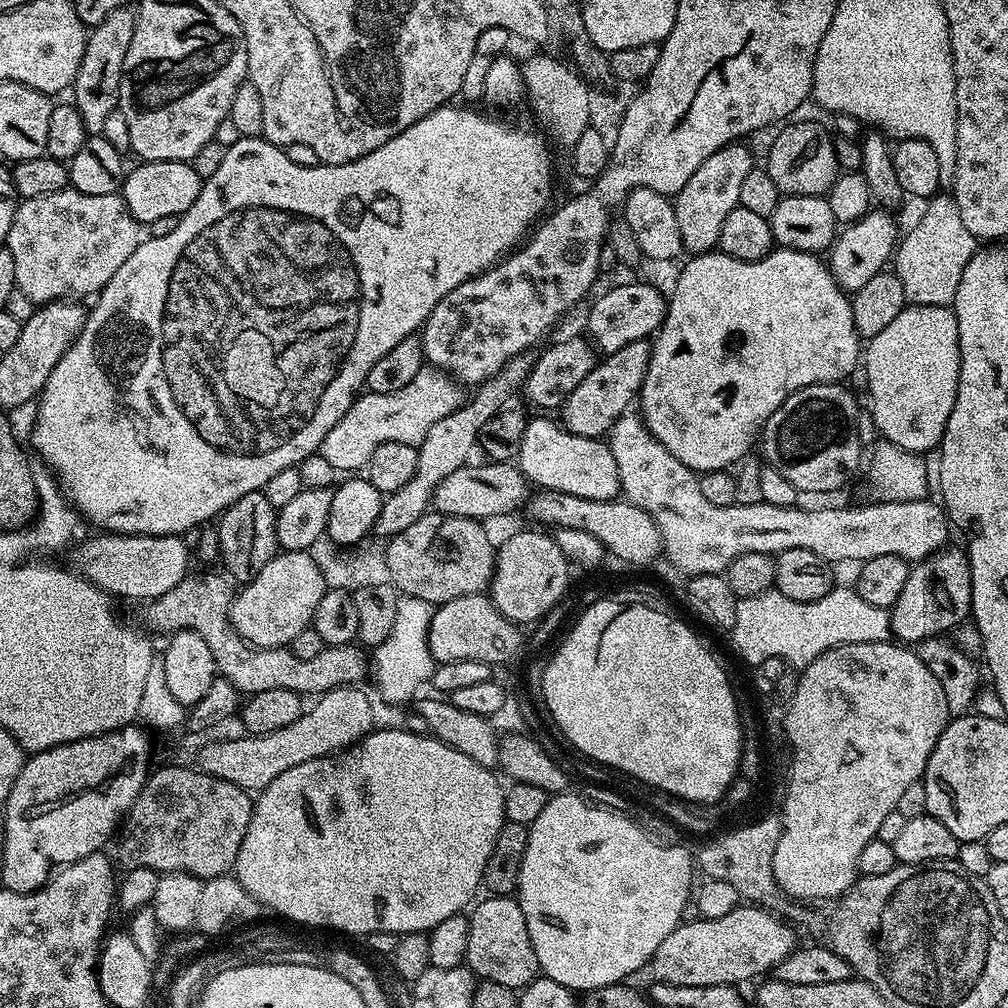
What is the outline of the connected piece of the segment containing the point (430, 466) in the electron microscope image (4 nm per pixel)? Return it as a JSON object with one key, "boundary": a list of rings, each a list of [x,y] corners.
{"boundary":[[[528,354],[510,358],[510,362],[506,362],[506,366],[498,370],[498,374],[485,380],[473,391],[476,393],[469,404],[467,401],[463,406],[446,414],[446,418],[441,418],[439,422],[434,422],[434,426],[430,426],[426,438],[422,438],[418,445],[418,470],[414,470],[414,478],[410,478],[410,482],[406,482],[402,490],[384,496],[384,505],[376,519],[375,535],[391,538],[394,534],[406,530],[406,526],[414,526],[414,522],[418,522],[418,518],[429,511],[432,494],[438,482],[454,474],[454,470],[465,467],[473,459],[472,451],[477,451],[482,426],[486,426],[490,418],[499,414],[515,392],[519,393],[523,389],[533,361],[533,357]]]}

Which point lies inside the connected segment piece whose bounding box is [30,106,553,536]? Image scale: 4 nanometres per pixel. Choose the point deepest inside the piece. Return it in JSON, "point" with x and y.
{"point":[223,352]}

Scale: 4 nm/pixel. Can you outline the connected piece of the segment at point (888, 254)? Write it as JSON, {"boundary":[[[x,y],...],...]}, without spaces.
{"boundary":[[[870,210],[860,220],[839,229],[836,240],[826,256],[826,263],[838,286],[851,294],[862,290],[870,278],[885,271],[893,259],[898,243],[898,231],[888,210]]]}

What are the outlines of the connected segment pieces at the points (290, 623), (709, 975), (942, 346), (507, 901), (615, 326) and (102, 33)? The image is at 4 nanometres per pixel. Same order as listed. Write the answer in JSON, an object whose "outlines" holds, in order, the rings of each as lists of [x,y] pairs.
{"outlines":[[[[277,551],[275,558],[266,562],[262,570],[253,580],[247,581],[244,588],[235,593],[232,598],[232,625],[239,636],[254,648],[282,648],[297,634],[302,634],[312,626],[314,610],[318,610],[318,602],[322,602],[322,594],[326,591],[322,570],[314,559],[306,552]]],[[[741,906],[730,910],[722,918],[713,920],[699,920],[689,924],[678,925],[658,946],[658,950],[652,955],[650,969],[656,975],[655,979],[662,984],[674,986],[722,986],[723,984],[743,985],[743,980],[752,980],[771,973],[798,946],[797,933],[785,921],[778,916],[773,916],[767,908],[759,906]]],[[[913,304],[906,306],[902,310],[902,314],[898,314],[898,318],[894,318],[894,322],[890,322],[890,326],[886,326],[886,330],[882,330],[882,334],[871,337],[867,341],[866,347],[862,352],[862,372],[868,375],[868,396],[872,399],[870,411],[874,422],[876,423],[877,433],[887,443],[898,446],[907,452],[915,452],[917,454],[928,454],[928,451],[939,449],[940,440],[944,437],[946,430],[946,422],[950,418],[950,410],[954,410],[954,398],[958,394],[958,374],[960,373],[960,347],[958,346],[958,322],[956,315],[952,312],[951,307],[943,308],[942,306],[922,306],[921,304]]],[[[489,895],[487,899],[481,899],[468,916],[470,946],[467,967],[480,980],[498,982],[513,990],[523,990],[537,979],[540,967],[530,942],[530,930],[526,930],[526,918],[520,909],[520,901],[512,896]]],[[[628,282],[604,292],[588,312],[588,332],[591,343],[601,353],[617,352],[630,342],[651,337],[664,320],[667,297],[646,282]]],[[[132,6],[114,10],[113,13],[106,14],[102,22],[91,25],[86,50],[82,54],[82,66],[78,66],[76,83],[70,89],[71,99],[78,114],[82,114],[84,128],[90,134],[103,133],[106,117],[117,111],[120,103],[122,66],[126,62],[126,50],[130,50],[130,42],[134,39],[135,25],[136,8]]]]}

